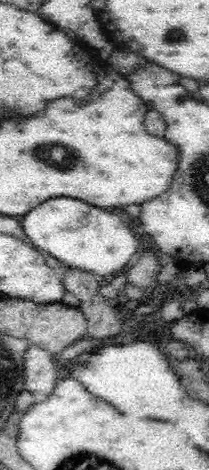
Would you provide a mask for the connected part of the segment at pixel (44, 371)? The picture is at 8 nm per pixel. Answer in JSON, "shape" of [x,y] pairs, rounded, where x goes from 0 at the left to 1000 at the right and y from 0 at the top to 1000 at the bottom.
{"shape":[[[139,732],[110,753],[115,813],[129,832],[187,834],[234,843],[273,815],[273,787],[254,762],[263,755],[163,732]]]}

